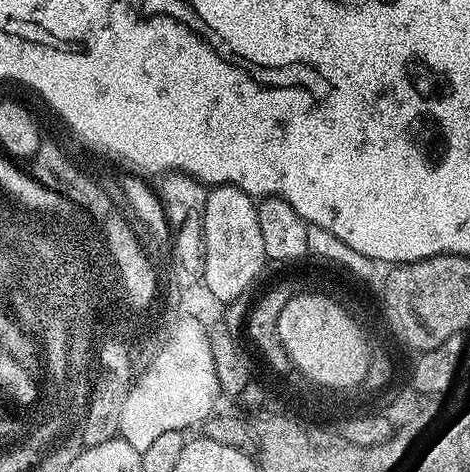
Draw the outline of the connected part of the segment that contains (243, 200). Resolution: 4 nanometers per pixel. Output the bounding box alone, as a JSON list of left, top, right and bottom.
[202,185,266,303]

